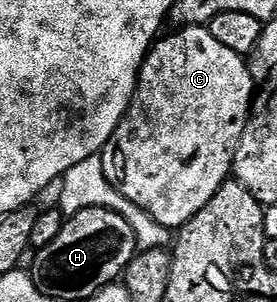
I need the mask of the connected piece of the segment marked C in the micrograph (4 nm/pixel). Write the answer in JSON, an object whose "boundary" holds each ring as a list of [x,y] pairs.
{"boundary":[[[186,26],[177,29],[175,32],[177,34],[165,33],[159,40],[153,42],[152,48],[145,56],[140,69],[140,79],[136,85],[130,108],[100,154],[102,164],[105,166],[106,179],[113,185],[114,189],[127,200],[133,201],[138,208],[144,209],[158,224],[169,228],[184,226],[199,210],[206,208],[206,204],[210,204],[214,192],[218,192],[218,188],[222,188],[222,184],[229,181],[236,149],[242,140],[242,132],[247,128],[249,117],[254,110],[254,107],[252,107],[254,83],[248,71],[248,63],[241,55],[230,52],[230,48],[226,48],[219,40],[214,40],[214,36],[208,31],[207,26]]]}

